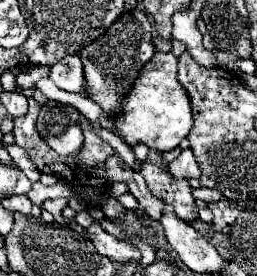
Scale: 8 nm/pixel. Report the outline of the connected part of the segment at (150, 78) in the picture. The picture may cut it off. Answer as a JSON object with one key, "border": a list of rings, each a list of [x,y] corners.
{"border":[[[155,52],[143,70],[139,70],[137,80],[121,102],[119,114],[109,118],[113,120],[113,132],[129,146],[143,142],[145,146],[159,152],[177,148],[177,144],[189,134],[193,126],[191,102],[187,92],[177,84],[177,58],[171,52]]]}

